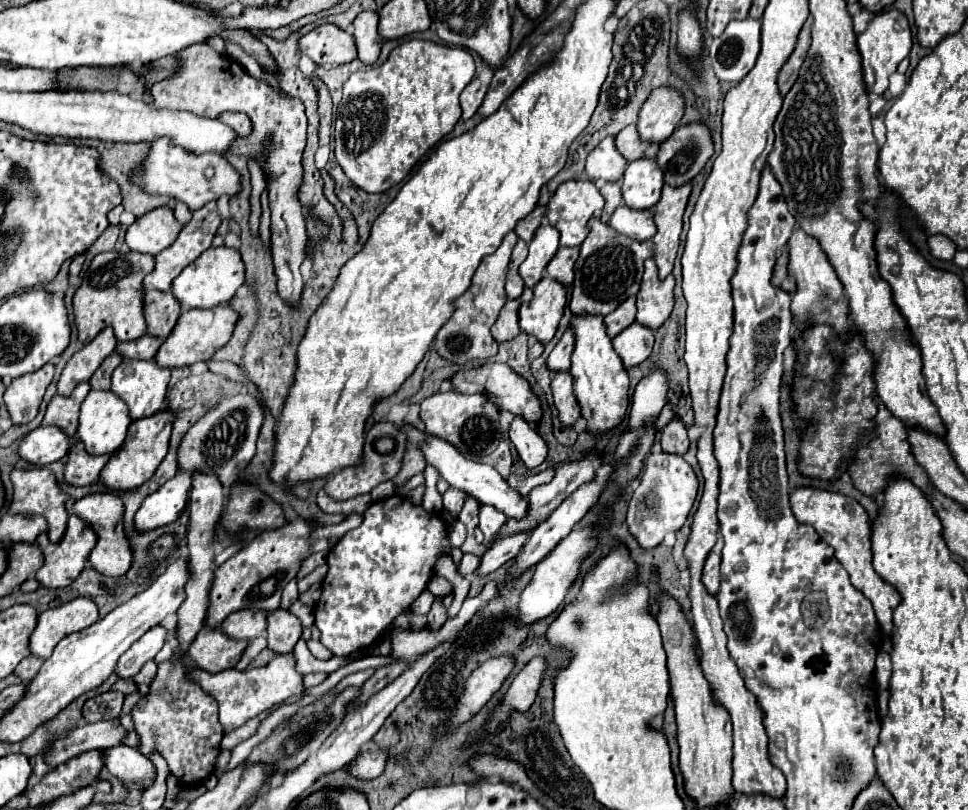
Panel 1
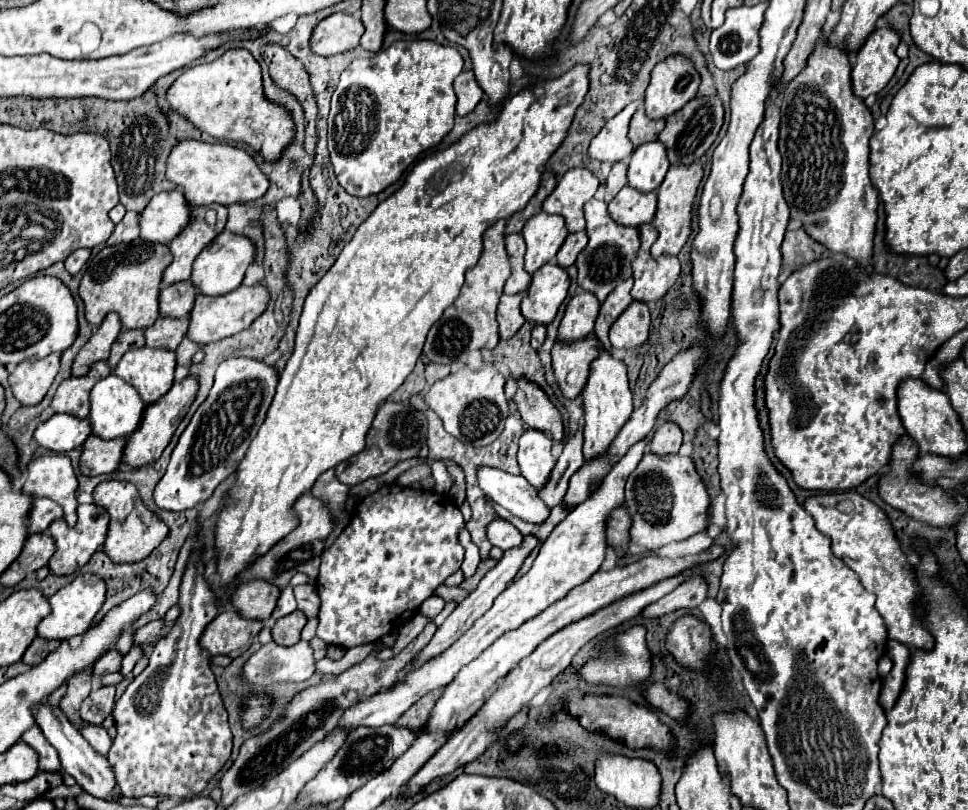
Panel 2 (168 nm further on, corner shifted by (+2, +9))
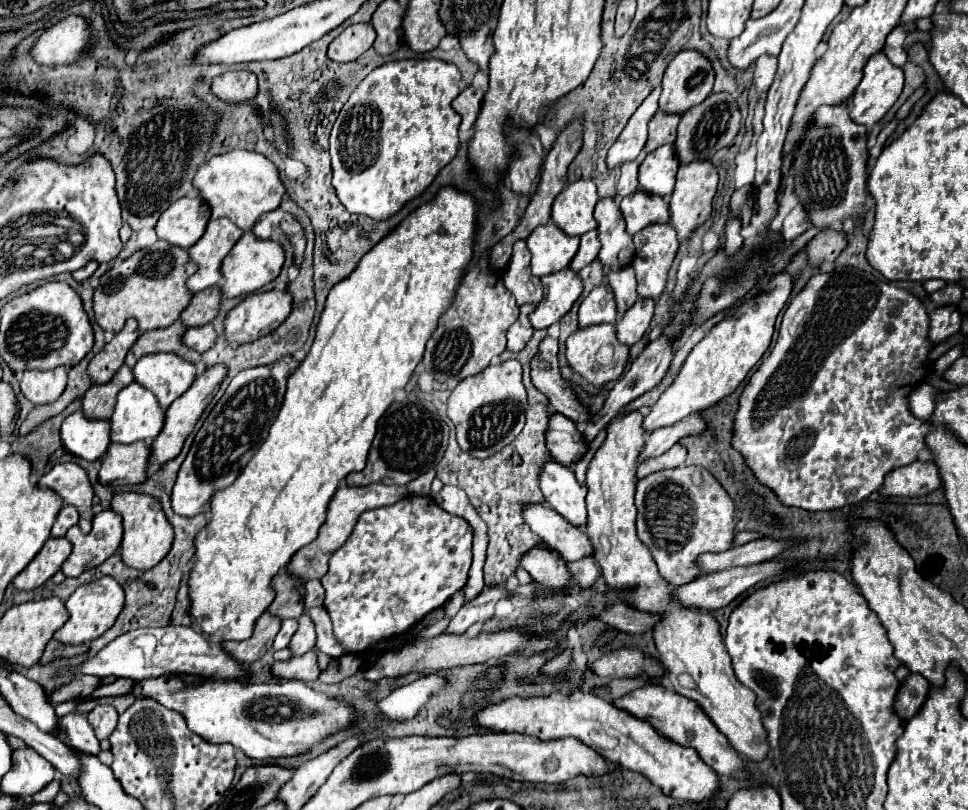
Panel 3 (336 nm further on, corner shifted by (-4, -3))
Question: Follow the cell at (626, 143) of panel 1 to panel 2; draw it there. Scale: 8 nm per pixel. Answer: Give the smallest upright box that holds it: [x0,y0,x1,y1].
[630,106,664,146]

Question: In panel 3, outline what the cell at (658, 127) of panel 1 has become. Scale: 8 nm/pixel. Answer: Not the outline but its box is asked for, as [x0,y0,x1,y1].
[660,50,714,114]

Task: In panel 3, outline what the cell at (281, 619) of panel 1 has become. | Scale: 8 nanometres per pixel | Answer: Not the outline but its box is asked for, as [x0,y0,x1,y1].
[290,616,316,656]

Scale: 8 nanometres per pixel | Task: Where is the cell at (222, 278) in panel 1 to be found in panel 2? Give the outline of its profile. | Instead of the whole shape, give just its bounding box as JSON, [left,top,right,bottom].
[190,230,256,296]

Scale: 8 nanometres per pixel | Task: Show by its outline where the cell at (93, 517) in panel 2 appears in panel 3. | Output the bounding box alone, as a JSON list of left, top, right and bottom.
[62,510,122,578]

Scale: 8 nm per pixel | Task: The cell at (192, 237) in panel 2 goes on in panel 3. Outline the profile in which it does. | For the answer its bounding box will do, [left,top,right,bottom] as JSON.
[186,218,242,292]

